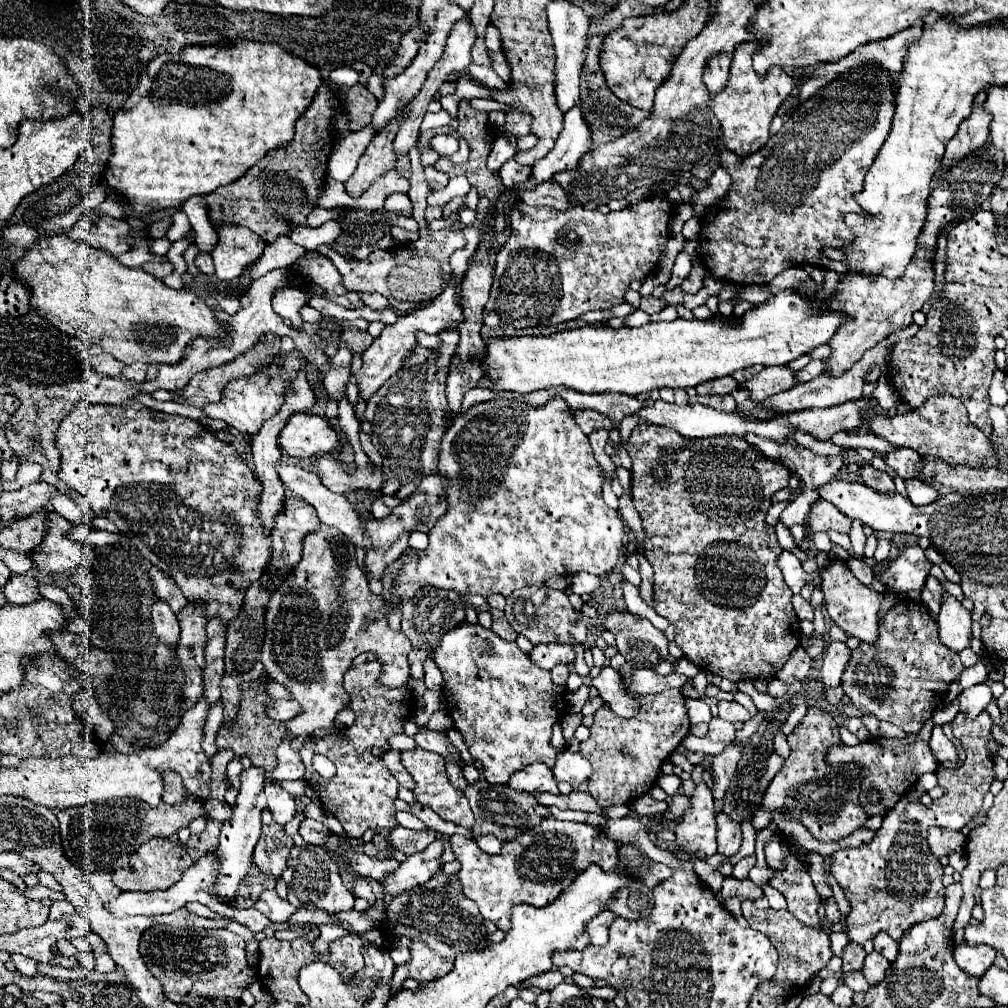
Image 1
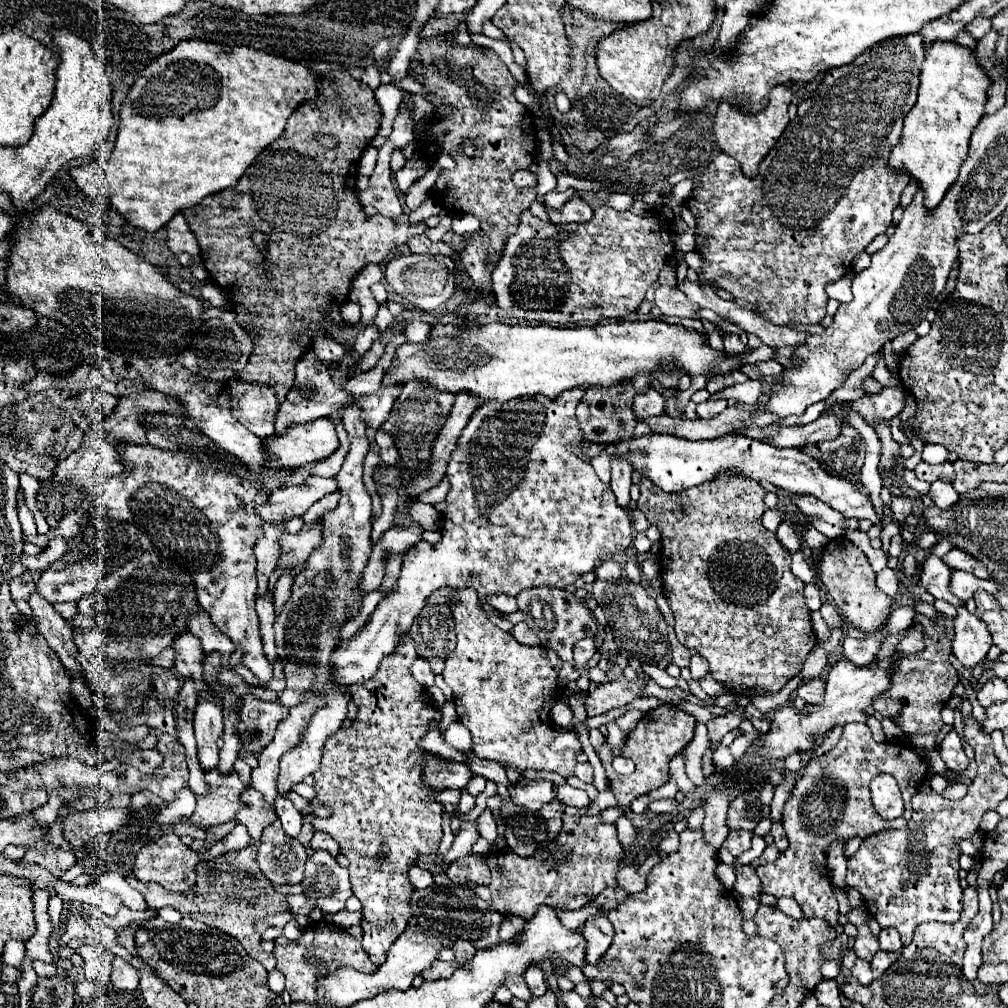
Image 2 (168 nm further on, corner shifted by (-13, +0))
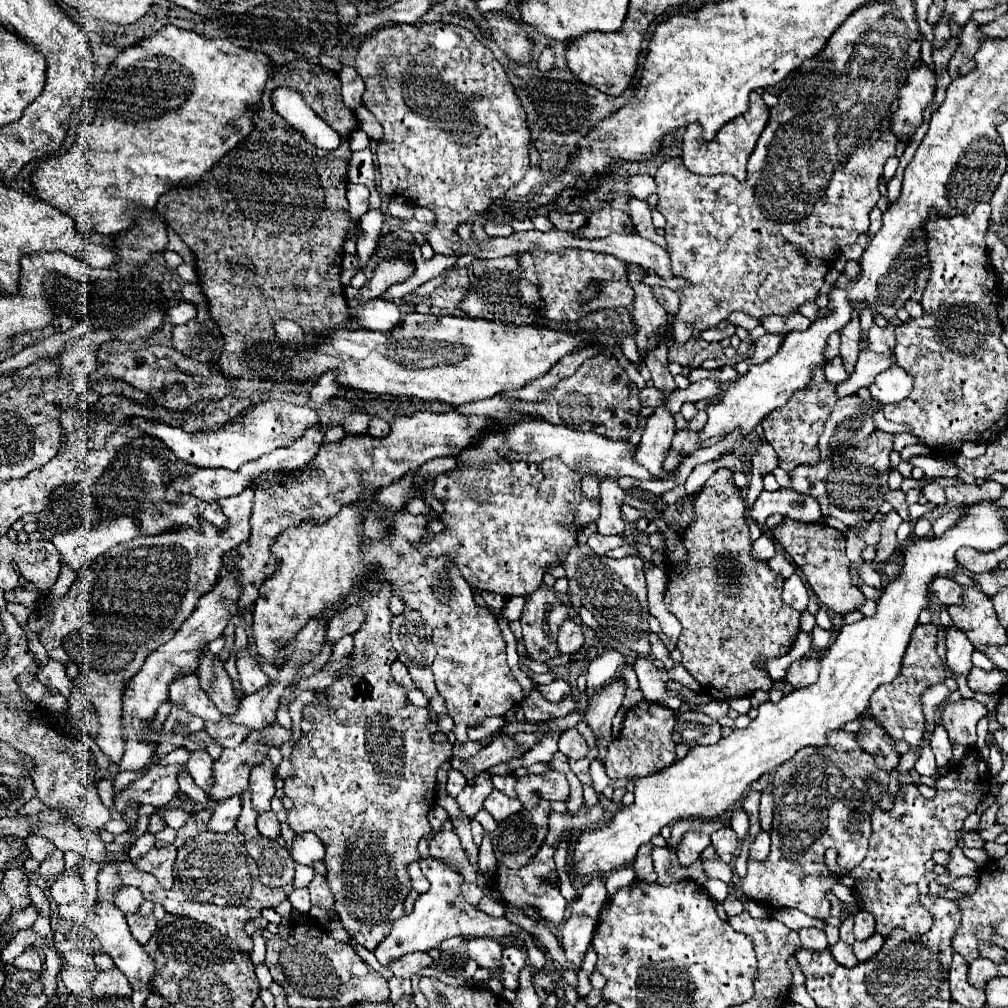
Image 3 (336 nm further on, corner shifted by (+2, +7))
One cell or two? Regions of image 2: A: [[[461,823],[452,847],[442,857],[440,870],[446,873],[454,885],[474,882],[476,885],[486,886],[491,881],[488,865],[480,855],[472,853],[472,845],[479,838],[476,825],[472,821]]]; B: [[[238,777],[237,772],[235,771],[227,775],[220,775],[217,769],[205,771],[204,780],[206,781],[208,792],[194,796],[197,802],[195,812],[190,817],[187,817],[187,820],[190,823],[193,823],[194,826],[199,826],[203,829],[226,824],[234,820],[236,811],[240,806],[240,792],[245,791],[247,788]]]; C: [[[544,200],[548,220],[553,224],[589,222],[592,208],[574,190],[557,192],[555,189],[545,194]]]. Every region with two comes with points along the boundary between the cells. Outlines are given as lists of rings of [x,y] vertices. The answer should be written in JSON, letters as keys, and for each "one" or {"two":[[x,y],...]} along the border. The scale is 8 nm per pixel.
{"A":{"two":[[471,853],[458,857],[445,870],[446,872]]},"B":"one","C":{"two":[[574,195],[559,209],[548,206],[545,202]]}}

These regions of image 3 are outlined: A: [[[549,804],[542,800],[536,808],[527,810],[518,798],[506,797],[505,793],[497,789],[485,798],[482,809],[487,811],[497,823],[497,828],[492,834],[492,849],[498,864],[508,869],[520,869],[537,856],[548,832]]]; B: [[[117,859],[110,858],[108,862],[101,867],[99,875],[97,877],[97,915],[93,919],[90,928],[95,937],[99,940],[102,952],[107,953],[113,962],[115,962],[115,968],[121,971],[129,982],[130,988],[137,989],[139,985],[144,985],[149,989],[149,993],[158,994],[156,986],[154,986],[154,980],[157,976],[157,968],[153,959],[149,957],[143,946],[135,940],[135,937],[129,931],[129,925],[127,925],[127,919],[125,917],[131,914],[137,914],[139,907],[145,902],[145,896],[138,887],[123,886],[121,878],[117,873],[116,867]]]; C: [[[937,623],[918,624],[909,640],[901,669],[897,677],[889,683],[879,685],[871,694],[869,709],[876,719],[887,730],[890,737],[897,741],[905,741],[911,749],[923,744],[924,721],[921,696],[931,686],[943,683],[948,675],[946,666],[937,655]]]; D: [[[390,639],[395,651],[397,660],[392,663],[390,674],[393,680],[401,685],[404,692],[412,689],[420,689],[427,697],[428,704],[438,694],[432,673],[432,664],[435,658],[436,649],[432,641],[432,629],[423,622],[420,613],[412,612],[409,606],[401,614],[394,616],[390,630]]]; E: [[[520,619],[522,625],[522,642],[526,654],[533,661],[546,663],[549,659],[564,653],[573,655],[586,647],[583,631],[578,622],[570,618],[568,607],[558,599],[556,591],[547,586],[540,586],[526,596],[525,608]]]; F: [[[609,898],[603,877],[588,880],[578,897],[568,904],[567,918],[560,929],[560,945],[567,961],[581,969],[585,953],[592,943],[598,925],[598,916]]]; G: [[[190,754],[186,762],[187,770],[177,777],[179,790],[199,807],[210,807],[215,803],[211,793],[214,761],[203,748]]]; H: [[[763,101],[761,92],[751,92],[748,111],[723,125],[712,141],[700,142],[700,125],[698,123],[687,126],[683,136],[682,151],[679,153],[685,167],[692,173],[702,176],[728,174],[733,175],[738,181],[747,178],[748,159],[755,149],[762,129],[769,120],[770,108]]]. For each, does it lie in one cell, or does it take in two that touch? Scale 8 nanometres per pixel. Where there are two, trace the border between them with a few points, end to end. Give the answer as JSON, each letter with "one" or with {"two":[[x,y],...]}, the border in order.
{"A":{"two":[[523,808],[510,814],[497,824]]},"B":{"two":[[122,886],[116,891],[113,899],[114,904],[125,916]]},"C":"one","D":{"two":[[397,660],[406,668],[415,687]]},"E":{"two":[[569,618],[563,620],[558,626],[555,641],[556,649],[559,653]]},"F":{"two":[[567,916],[586,915],[597,918]]},"G":{"two":[[187,770],[192,780],[213,803]]},"H":"one"}

